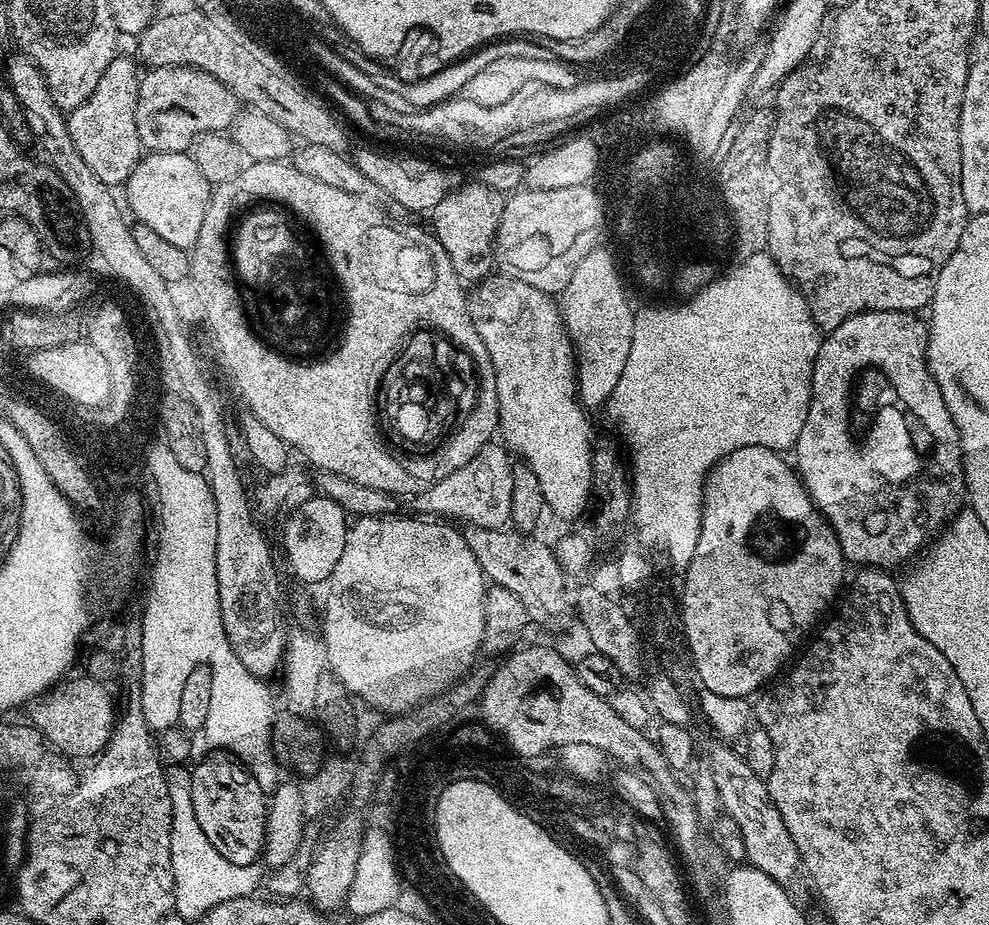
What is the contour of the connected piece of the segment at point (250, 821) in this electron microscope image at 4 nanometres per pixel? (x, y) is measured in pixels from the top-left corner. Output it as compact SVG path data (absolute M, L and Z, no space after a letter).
M228 754L218 755L222 756L202 761L190 776L192 813L218 854L235 864L249 865L262 844L262 820L256 817L260 812L262 791L243 763Z

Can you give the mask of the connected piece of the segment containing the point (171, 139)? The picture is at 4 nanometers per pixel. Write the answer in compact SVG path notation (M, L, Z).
M167 64L161 68L149 67L140 76L137 90L136 124L141 145L148 152L188 152L197 136L204 132L224 134L236 123L242 112L241 101L235 93L218 78L198 68L187 68L181 64Z

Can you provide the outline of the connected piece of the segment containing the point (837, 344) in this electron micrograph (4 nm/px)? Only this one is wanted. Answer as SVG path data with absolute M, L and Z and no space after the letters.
M857 312L855 316L843 320L837 328L831 329L821 339L820 349L814 362L812 397L806 422L802 426L802 434L798 434L794 445L794 453L796 452L794 467L800 473L800 480L806 486L810 498L820 509L824 519L836 531L845 561L852 563L853 560L856 566L875 566L881 570L892 570L895 564L900 564L903 560L911 561L925 547L924 528L920 525L920 520L932 528L939 529L949 517L961 511L966 500L964 461L960 454L958 430L950 418L950 410L946 410L942 390L938 382L934 382L928 369L928 325L923 319L920 321L915 320L916 318L915 315L906 312Z

